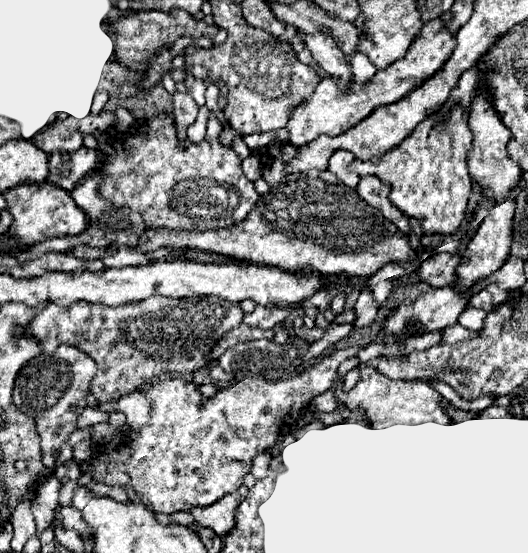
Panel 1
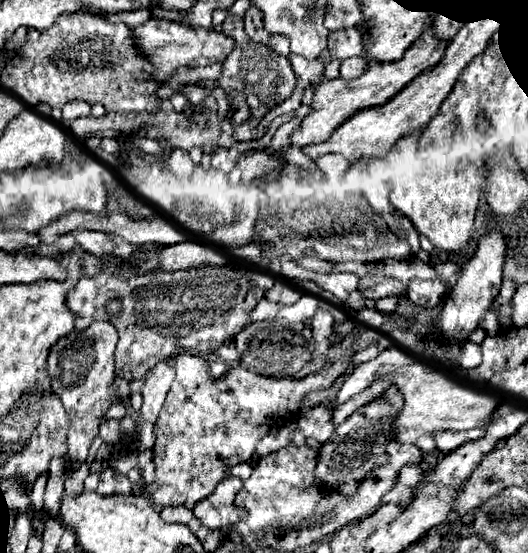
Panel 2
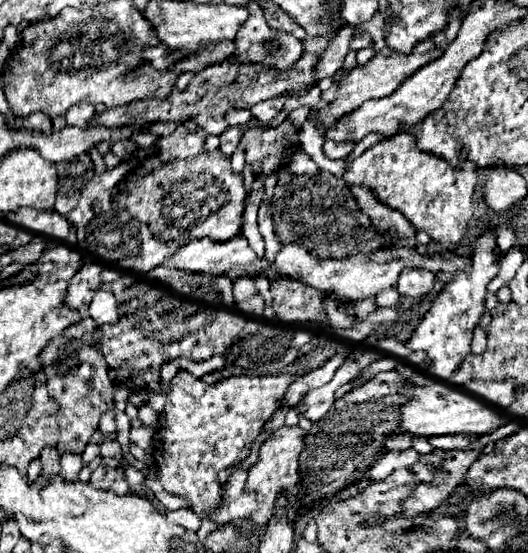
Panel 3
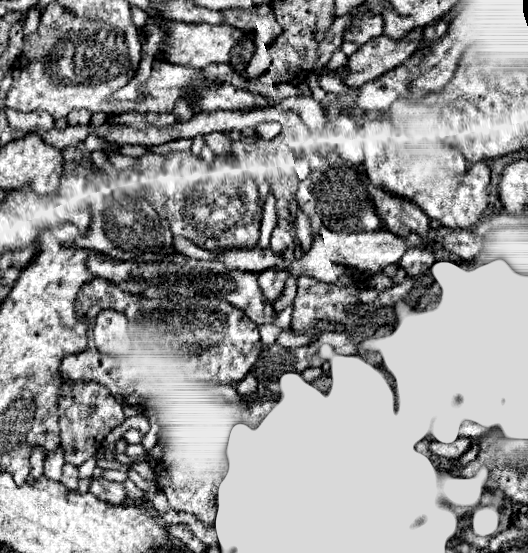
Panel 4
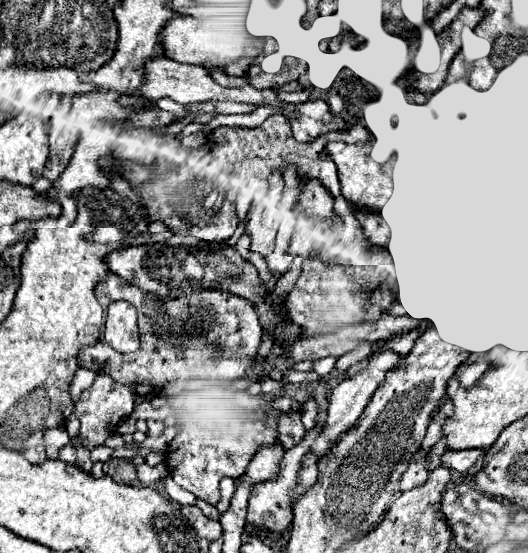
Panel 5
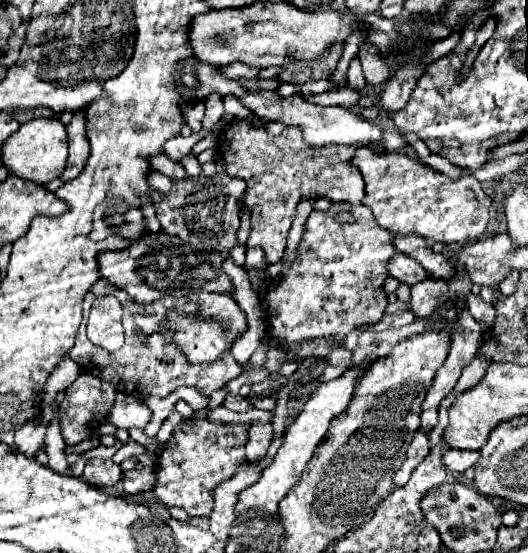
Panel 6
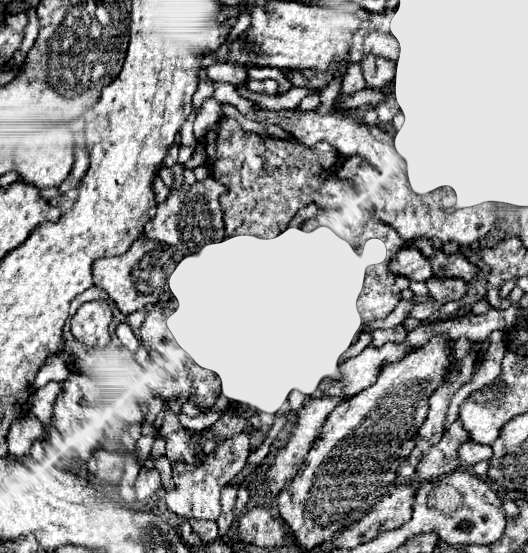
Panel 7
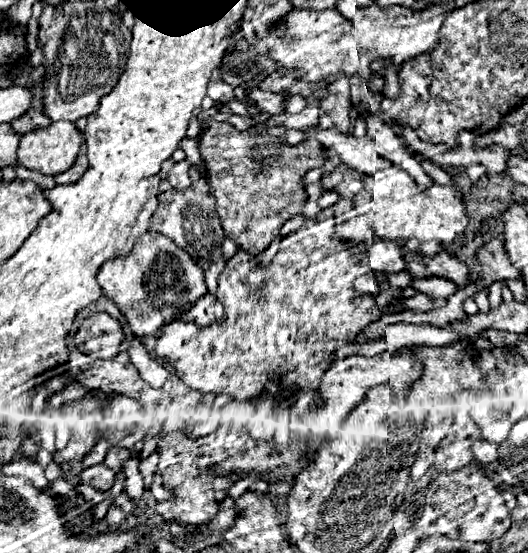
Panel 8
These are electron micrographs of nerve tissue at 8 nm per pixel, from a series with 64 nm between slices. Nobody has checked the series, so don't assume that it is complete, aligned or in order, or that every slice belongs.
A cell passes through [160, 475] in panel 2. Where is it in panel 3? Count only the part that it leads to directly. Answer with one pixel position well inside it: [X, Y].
[205, 429]

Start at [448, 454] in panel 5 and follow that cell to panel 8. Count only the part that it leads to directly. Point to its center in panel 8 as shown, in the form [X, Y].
[485, 453]

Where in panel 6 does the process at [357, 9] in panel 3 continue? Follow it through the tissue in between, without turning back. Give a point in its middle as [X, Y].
[365, 0]

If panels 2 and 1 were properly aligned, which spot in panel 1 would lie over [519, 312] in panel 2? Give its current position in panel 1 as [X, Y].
[526, 279]

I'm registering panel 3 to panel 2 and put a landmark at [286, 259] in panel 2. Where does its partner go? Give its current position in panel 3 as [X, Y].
[272, 260]

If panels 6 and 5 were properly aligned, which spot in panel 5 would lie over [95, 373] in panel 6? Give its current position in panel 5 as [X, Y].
[115, 373]

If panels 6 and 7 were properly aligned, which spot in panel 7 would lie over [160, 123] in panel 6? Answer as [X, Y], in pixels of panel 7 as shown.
[153, 126]

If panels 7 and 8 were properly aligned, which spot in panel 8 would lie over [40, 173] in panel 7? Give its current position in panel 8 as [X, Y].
[39, 169]

